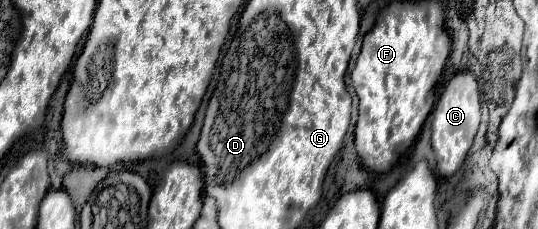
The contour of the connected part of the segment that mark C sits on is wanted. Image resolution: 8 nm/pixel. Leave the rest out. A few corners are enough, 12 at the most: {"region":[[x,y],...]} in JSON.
{"region":[[457,73],[433,109],[437,171],[451,177],[481,121],[479,87]]}

